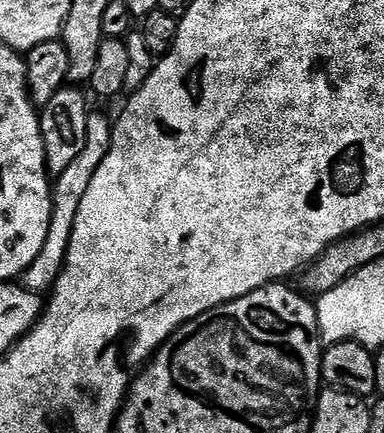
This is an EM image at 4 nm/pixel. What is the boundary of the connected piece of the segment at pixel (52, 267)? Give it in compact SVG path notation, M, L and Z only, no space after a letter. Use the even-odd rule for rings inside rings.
M96 110L91 111L87 118L85 149L77 158L74 158L73 165L64 170L63 174L58 176L53 183L50 233L47 235L42 252L24 271L20 279L23 287L36 295L42 296L49 293L64 269L66 254L69 250L70 234L73 233L78 207L81 206L82 197L86 194L95 171L102 164L102 160L112 144L112 125L111 119L108 120L106 115L96 112Z

